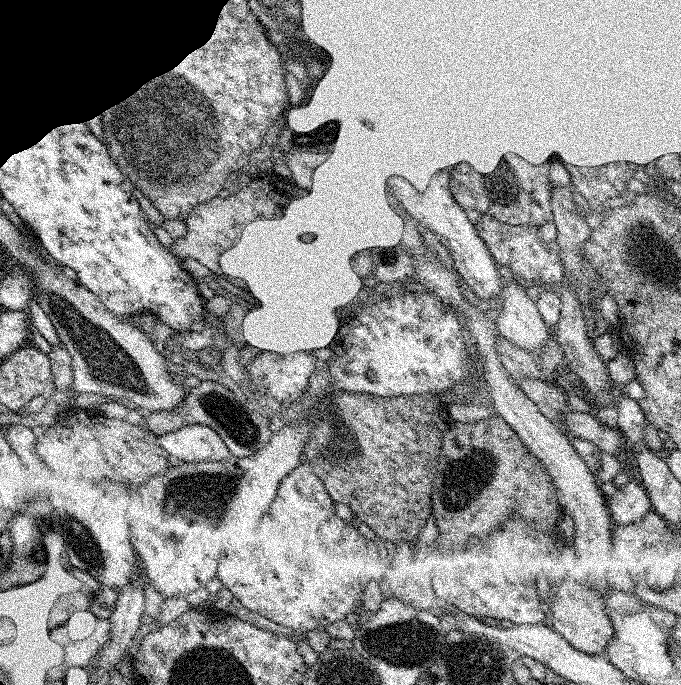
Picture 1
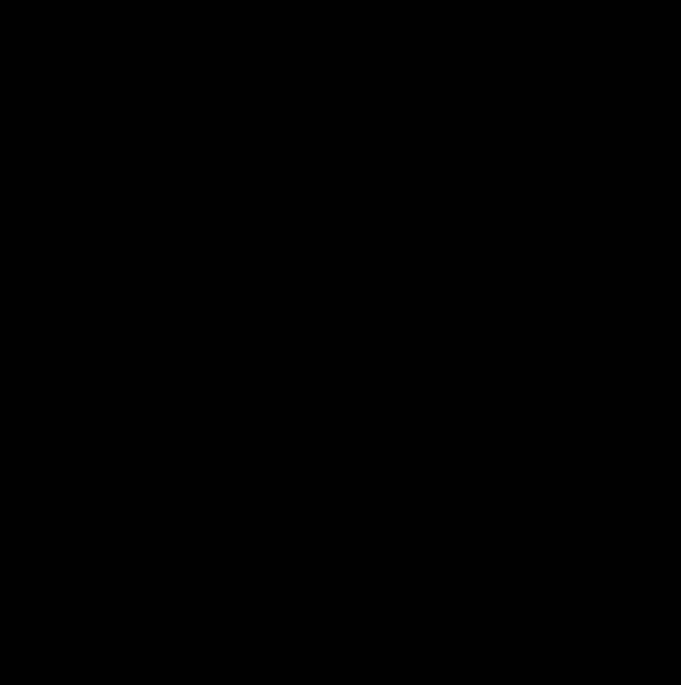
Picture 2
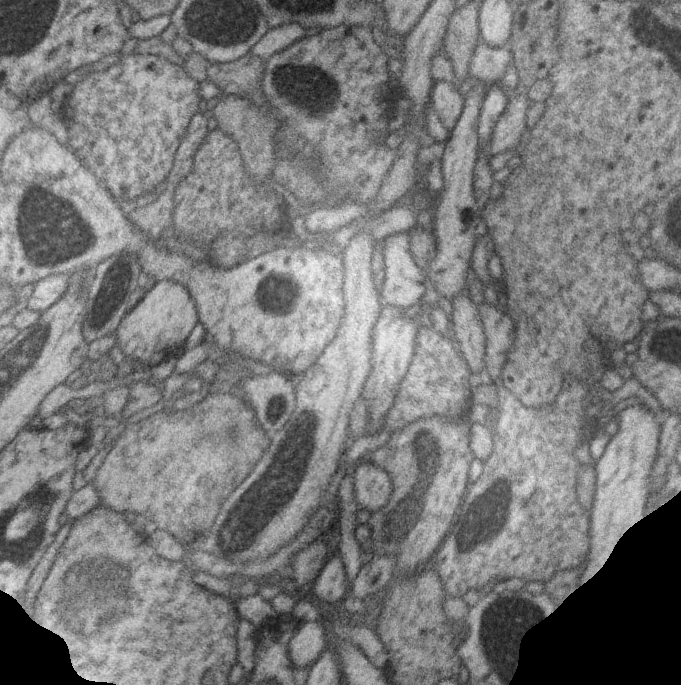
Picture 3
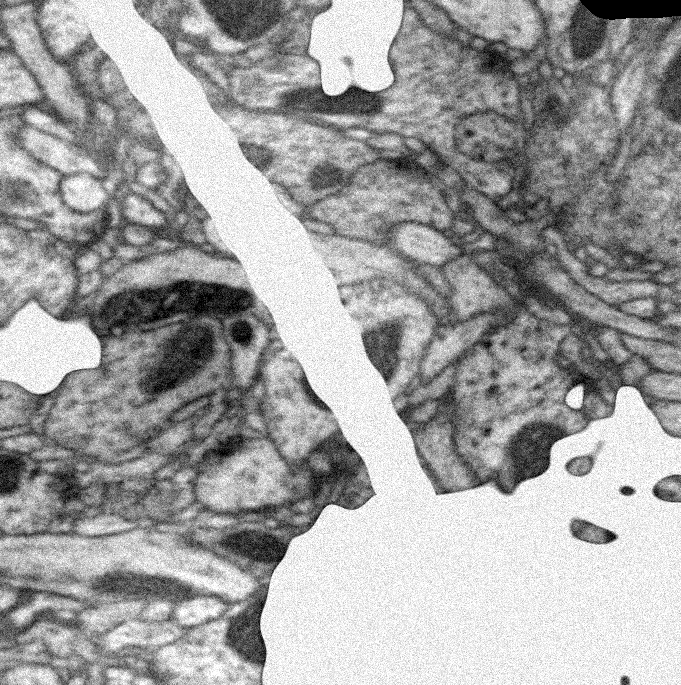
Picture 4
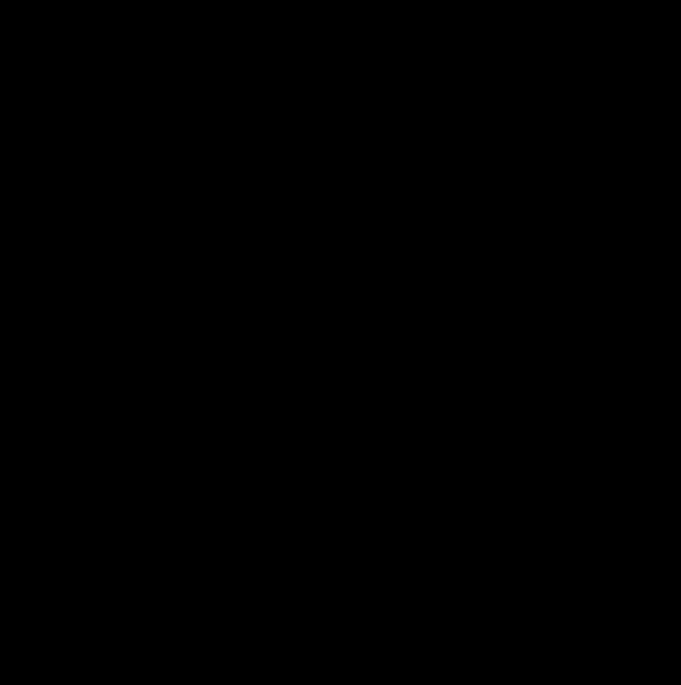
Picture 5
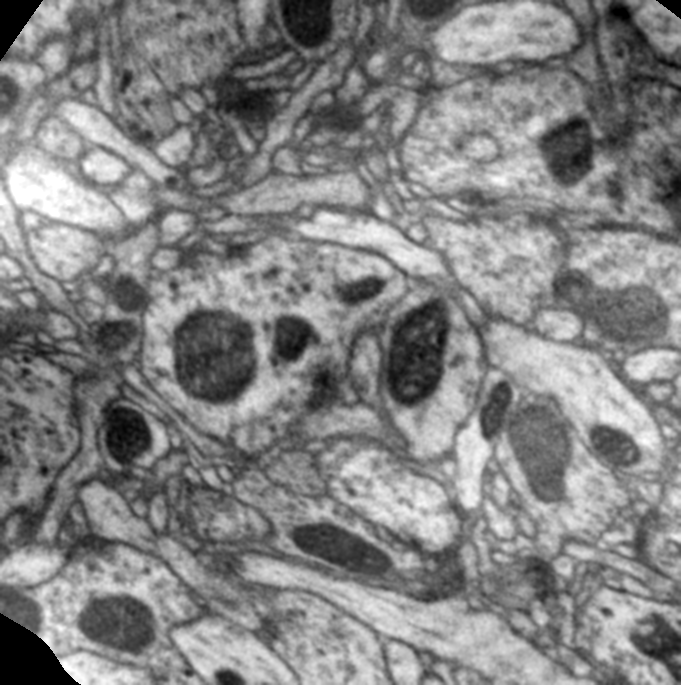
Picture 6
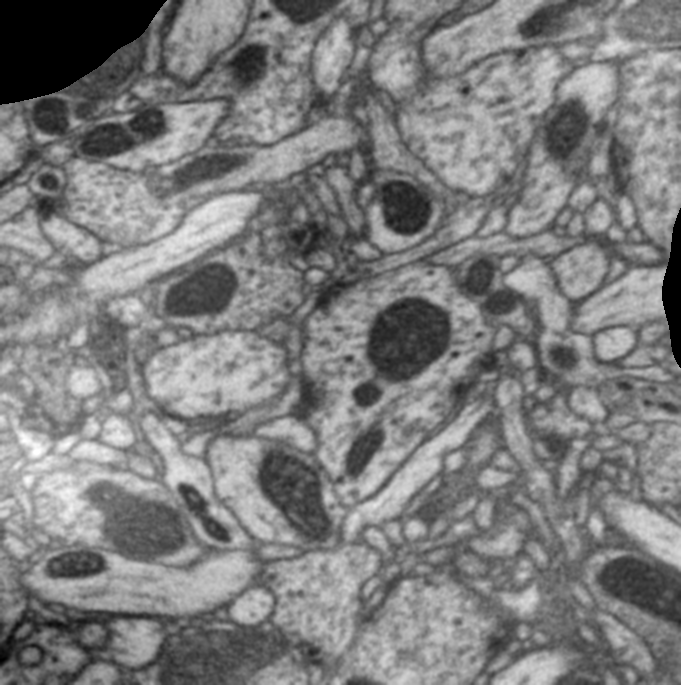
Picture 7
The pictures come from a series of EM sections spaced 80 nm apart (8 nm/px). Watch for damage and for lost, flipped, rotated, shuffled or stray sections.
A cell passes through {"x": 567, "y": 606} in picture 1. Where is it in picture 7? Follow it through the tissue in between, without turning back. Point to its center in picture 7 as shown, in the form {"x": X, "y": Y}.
{"x": 579, "y": 271}

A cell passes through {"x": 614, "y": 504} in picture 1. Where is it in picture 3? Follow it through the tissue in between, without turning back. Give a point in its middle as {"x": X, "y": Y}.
{"x": 447, "y": 102}

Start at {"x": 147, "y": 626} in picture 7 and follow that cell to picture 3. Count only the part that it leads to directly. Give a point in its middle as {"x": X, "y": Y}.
{"x": 330, "y": 584}

